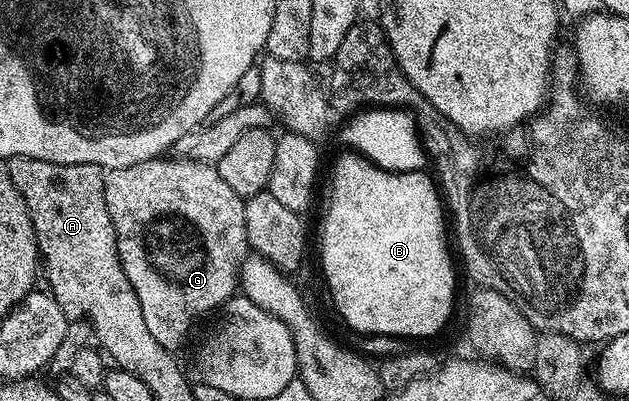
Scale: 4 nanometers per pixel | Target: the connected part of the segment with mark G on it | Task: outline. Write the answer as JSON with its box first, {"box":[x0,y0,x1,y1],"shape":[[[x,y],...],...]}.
{"box":[104,158,250,350],"shape":[[[157,158],[138,162],[134,166],[125,168],[109,168],[104,177],[106,190],[106,210],[114,222],[114,234],[118,246],[118,258],[122,262],[122,270],[126,270],[126,278],[130,278],[130,286],[134,286],[134,294],[138,296],[138,306],[142,306],[142,318],[146,321],[146,330],[156,339],[163,348],[177,350],[184,344],[192,323],[199,316],[207,312],[223,309],[233,296],[237,295],[240,282],[240,267],[250,255],[248,239],[246,238],[246,214],[244,213],[245,197],[239,196],[230,185],[226,183],[222,174],[211,164],[204,164],[201,160],[181,160],[179,158]]]}

